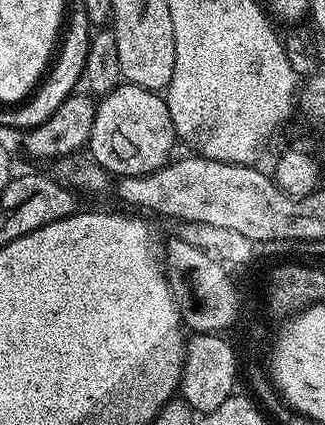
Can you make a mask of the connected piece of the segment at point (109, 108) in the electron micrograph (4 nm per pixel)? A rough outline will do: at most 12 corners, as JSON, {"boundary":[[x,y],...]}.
{"boundary":[[121,83],[96,106],[88,153],[118,177],[171,160],[161,92]]}

